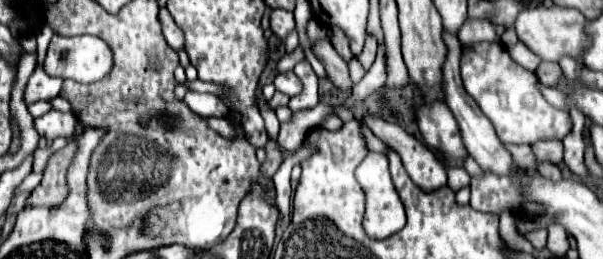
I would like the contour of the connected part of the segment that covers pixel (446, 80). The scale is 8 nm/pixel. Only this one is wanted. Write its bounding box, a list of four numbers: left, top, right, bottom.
[441,29,513,173]

